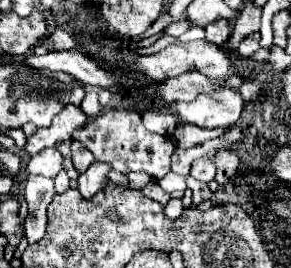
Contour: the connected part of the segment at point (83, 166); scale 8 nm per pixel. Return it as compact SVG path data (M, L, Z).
M79 142L71 144L71 160L73 160L73 166L75 166L75 170L79 174L83 174L95 162L93 154L83 144L79 144Z

